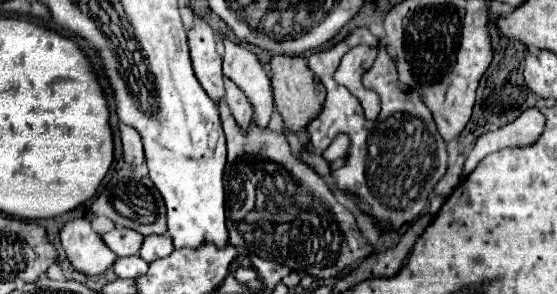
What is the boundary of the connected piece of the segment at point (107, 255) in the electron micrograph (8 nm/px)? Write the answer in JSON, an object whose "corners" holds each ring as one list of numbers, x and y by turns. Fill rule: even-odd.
{"corners":[[72,220,60,230,60,244,68,262,82,274,104,274,116,262,114,252,92,230,88,220]]}

